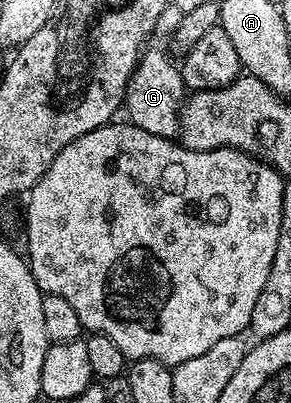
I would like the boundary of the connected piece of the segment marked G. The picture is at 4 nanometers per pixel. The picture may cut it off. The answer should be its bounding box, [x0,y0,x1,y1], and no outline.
[124,51,188,140]

